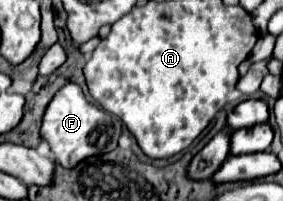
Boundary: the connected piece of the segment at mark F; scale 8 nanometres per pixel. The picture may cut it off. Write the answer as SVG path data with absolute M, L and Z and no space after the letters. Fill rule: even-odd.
M65 84L49 102L39 134L49 144L55 162L71 170L89 156L101 156L115 150L121 134L121 120L117 120L117 116L111 116L103 108L89 104L77 84Z

